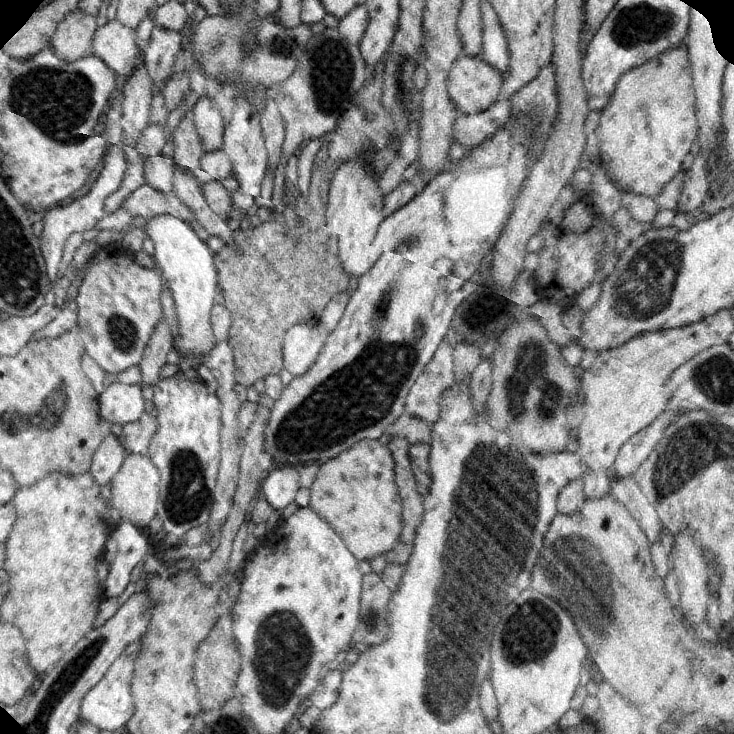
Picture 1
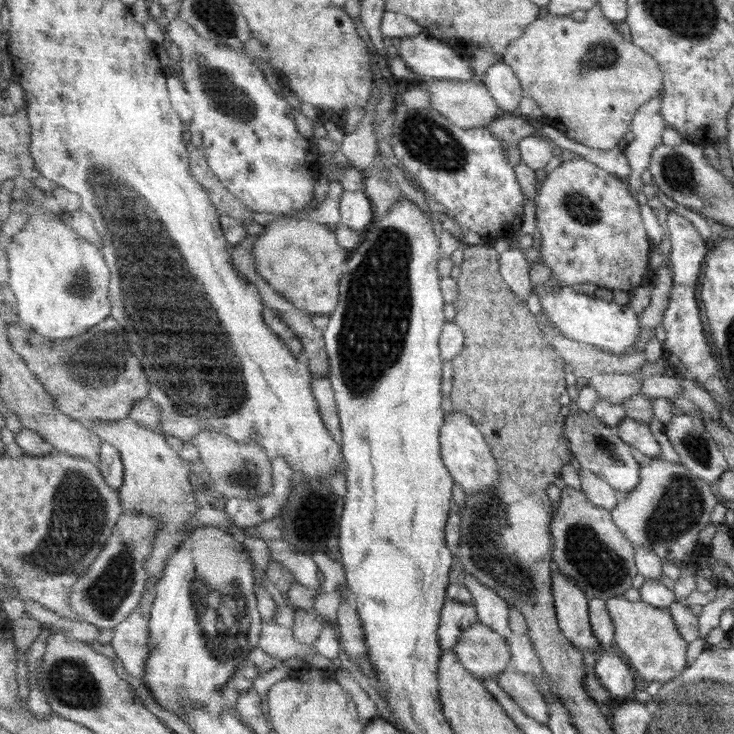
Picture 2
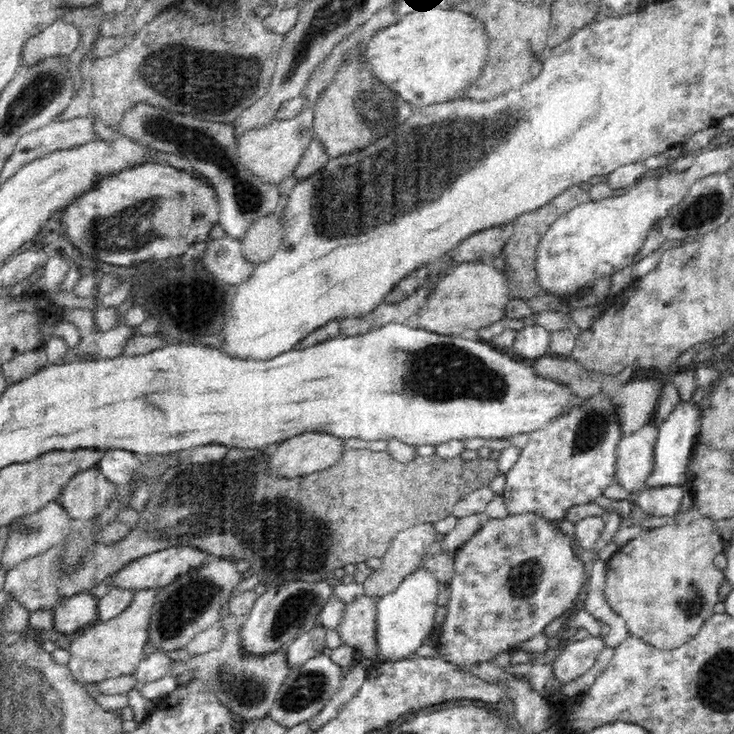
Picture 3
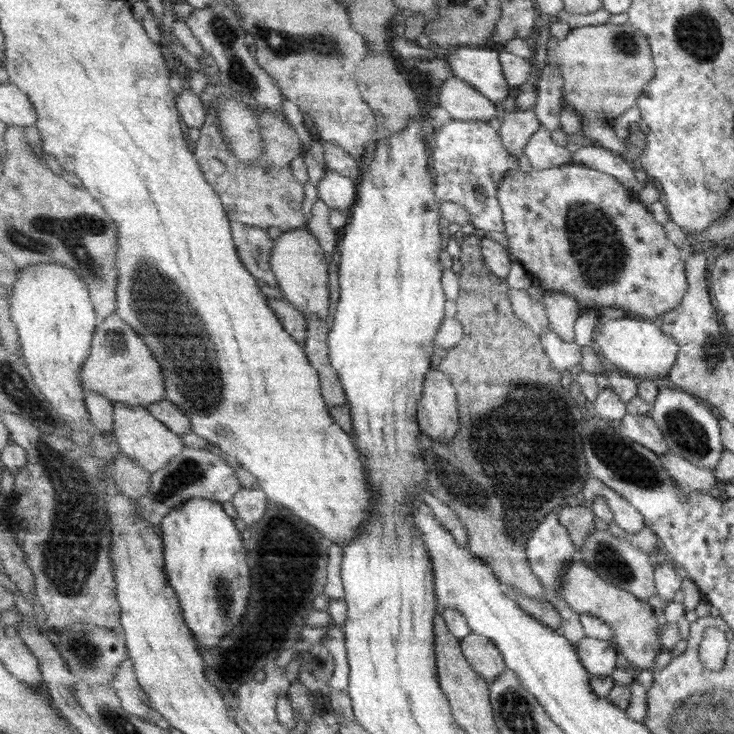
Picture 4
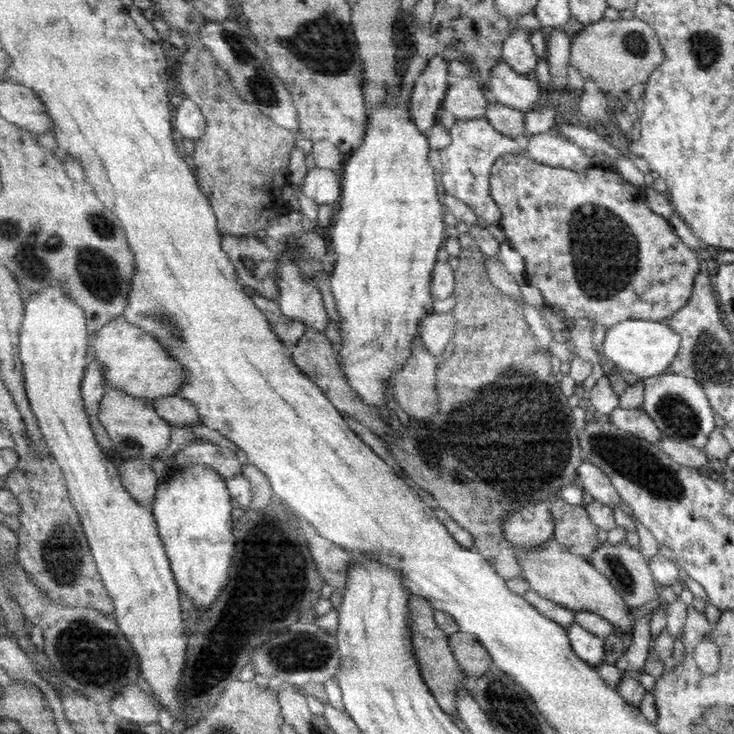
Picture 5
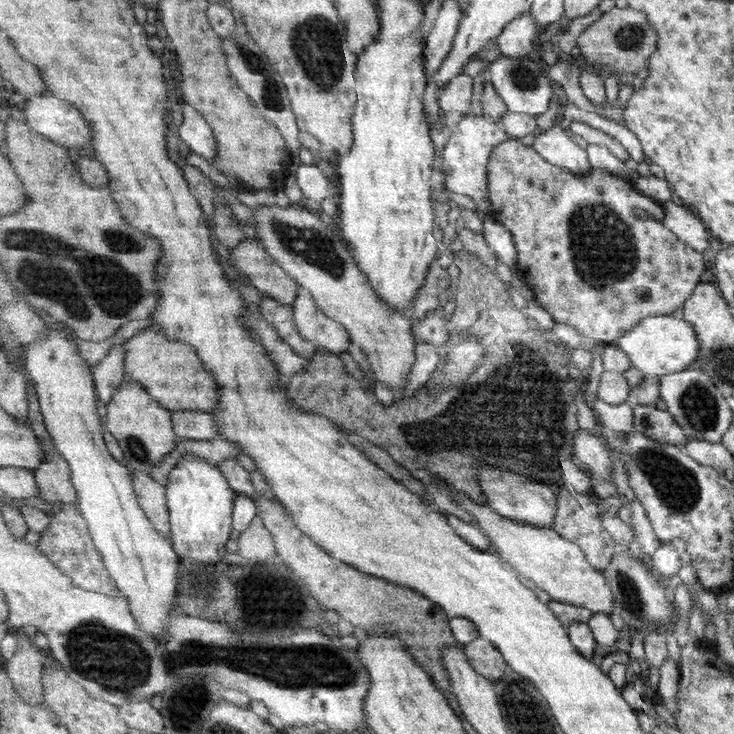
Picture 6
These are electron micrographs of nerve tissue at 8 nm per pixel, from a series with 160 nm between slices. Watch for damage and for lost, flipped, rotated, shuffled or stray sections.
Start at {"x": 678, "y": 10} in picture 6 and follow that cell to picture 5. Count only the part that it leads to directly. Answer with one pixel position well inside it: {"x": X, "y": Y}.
{"x": 694, "y": 133}

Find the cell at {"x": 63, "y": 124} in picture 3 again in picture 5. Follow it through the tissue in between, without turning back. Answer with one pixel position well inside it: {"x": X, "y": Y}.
{"x": 134, "y": 703}

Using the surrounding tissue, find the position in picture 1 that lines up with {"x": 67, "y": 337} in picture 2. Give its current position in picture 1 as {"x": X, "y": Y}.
{"x": 573, "y": 607}

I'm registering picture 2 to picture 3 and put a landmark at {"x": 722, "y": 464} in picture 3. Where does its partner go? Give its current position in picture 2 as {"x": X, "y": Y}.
{"x": 475, "y": 15}

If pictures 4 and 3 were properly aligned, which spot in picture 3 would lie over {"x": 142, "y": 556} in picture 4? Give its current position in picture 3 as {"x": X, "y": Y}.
{"x": 171, "y": 148}

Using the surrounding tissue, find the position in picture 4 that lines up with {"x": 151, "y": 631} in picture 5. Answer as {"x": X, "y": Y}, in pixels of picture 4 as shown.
{"x": 152, "y": 631}

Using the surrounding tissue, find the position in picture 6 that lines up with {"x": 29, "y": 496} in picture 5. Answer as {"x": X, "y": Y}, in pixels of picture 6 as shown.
{"x": 49, "y": 508}

